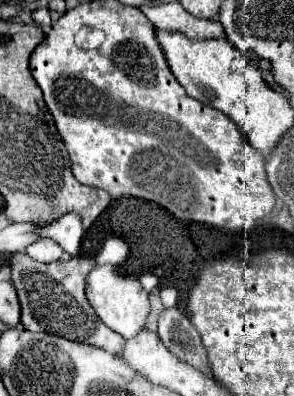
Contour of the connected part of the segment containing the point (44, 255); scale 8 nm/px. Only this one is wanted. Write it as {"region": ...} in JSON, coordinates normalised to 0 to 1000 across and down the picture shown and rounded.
{"region":[[[136,601],[129,611],[88,626],[88,641],[129,662],[184,662],[190,652],[211,646],[211,626],[204,616],[184,616],[177,601]]]}

